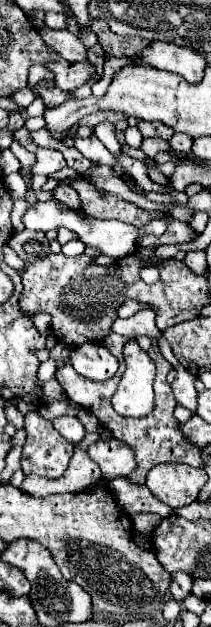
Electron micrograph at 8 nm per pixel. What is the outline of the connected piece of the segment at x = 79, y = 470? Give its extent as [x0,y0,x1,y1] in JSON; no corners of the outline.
[52,433,102,493]

